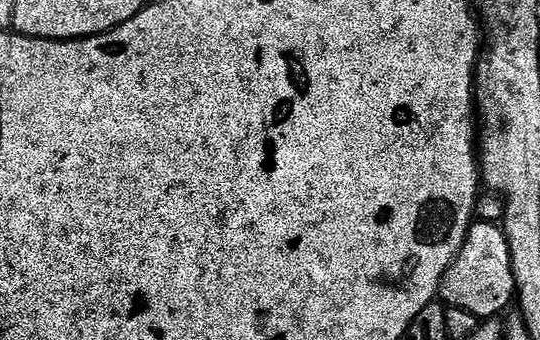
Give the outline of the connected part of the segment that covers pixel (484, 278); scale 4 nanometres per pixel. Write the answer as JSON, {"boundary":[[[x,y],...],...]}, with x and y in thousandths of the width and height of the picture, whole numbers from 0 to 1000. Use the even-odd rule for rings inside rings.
{"boundary":[[[881,647],[874,659],[870,679],[861,691],[861,715],[854,726],[846,762],[839,762],[831,797],[824,797],[824,809],[817,821],[811,871],[817,876],[822,900],[852,909],[854,915],[869,915],[869,926],[883,926],[889,938],[922,935],[926,929],[922,921],[933,918],[931,924],[937,924],[941,918],[937,909],[944,897],[948,906],[956,868],[946,741],[943,738],[939,697],[931,685],[930,671],[915,647]]]}

